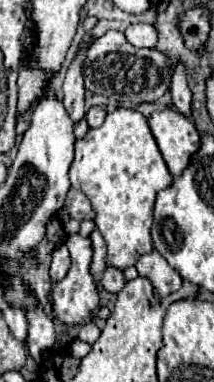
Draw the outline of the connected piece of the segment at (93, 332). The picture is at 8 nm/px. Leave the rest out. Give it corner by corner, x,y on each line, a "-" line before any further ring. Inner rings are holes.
85,324
85,326
81,326
81,330
79,330
79,334
77,334
77,338
81,340
81,342
87,342
87,344
93,344
97,338
99,338
99,334
101,334
101,330
95,326
95,324

